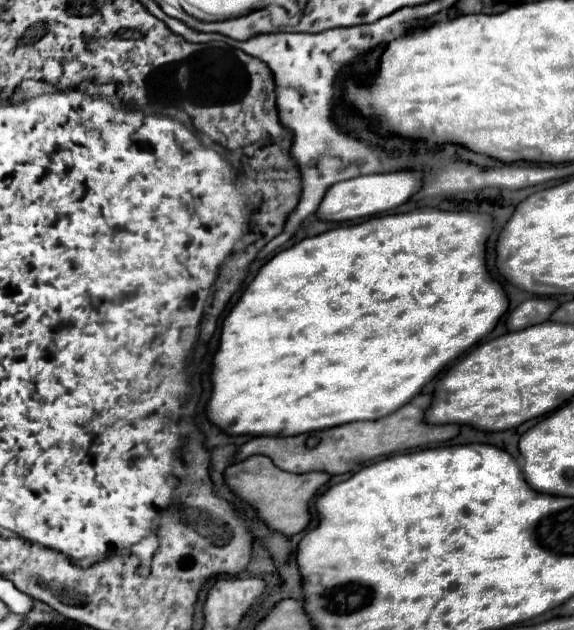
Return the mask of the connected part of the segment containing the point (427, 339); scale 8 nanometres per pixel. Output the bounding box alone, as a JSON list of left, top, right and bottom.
[208,207,510,435]

